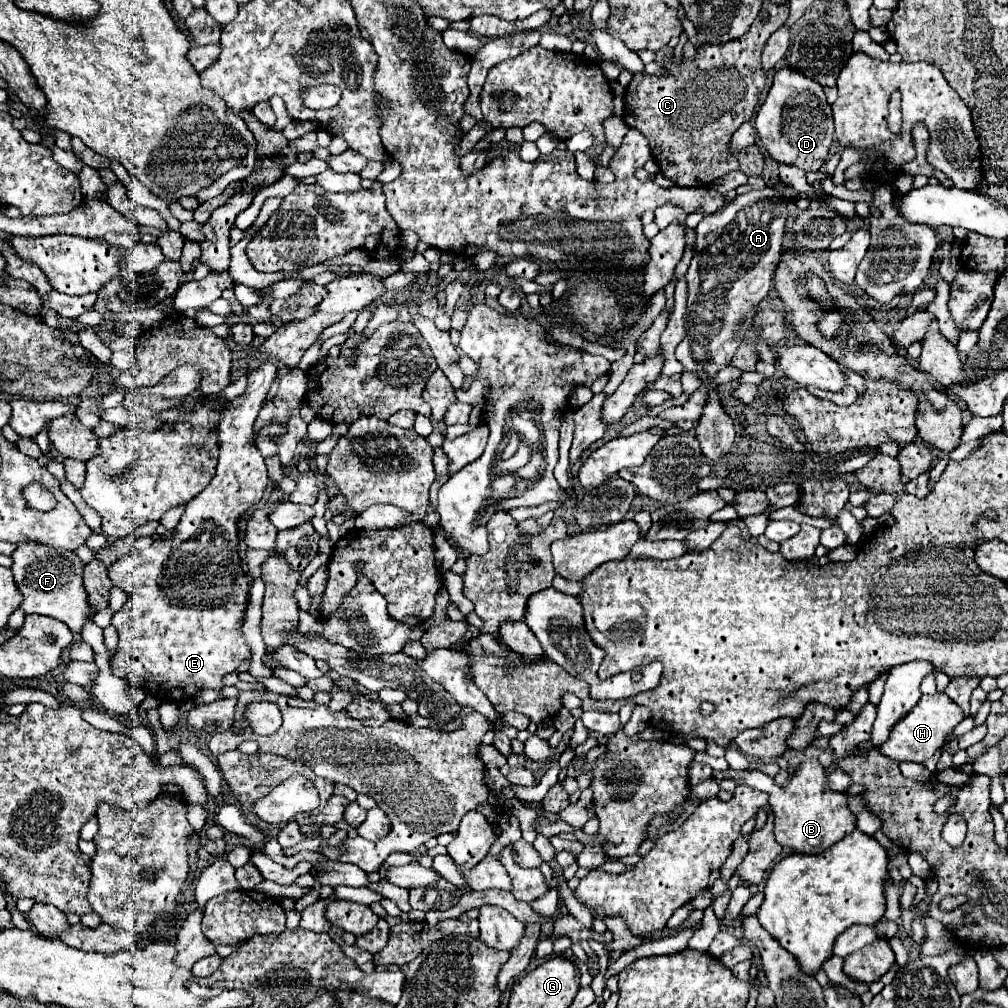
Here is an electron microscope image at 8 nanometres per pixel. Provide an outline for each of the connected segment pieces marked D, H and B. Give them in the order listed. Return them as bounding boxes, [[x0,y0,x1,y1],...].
[[754,66,834,172],[880,694,964,762],[732,760,856,854]]

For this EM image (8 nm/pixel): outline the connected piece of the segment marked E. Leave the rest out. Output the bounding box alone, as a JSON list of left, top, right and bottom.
[108,360,276,702]

